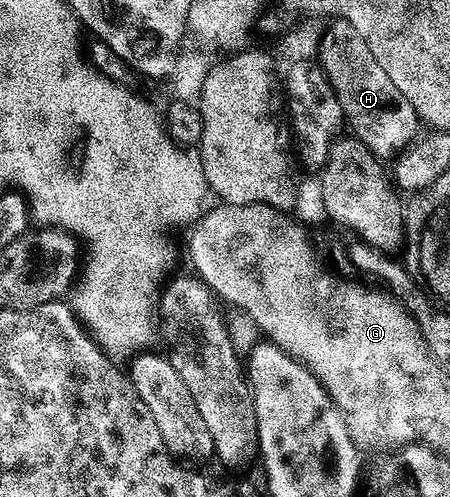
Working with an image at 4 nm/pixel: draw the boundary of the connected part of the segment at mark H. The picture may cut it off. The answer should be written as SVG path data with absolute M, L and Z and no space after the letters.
M347 18L337 19L330 19L326 23L330 24L326 26L325 32L323 28L320 33L316 59L339 98L348 131L363 141L374 156L396 157L404 153L418 135L417 112L411 102L407 102L407 98L403 98L403 94L395 90L395 82L391 82L391 77L385 73L383 66L375 62L375 54L371 54L367 42L363 42L363 38L355 34L355 26L351 26Z

